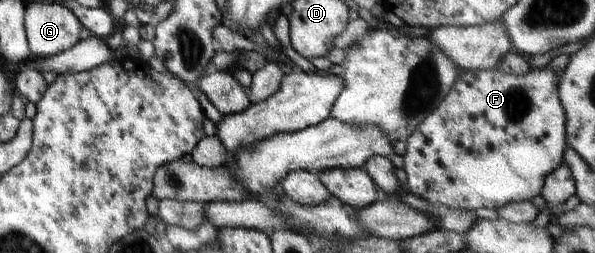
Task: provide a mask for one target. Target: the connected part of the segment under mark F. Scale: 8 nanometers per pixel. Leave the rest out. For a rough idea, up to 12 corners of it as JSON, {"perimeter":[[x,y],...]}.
{"perimeter":[[547,65],[460,70],[403,183],[474,211],[540,193],[566,149]]}

